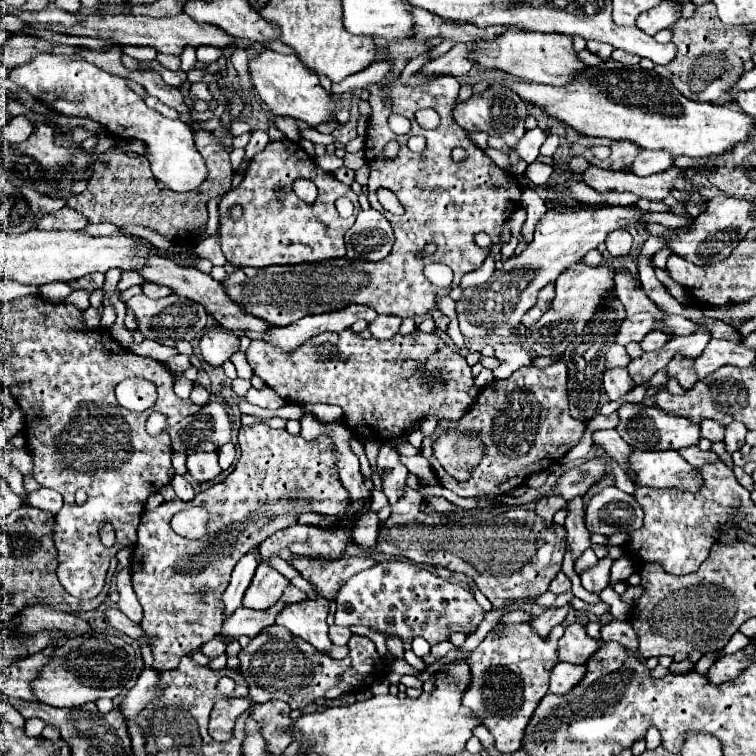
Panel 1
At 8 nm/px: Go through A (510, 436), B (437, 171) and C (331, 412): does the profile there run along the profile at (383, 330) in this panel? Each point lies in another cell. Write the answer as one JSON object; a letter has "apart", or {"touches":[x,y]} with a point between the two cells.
{"A":"apart","B":{"touches":[392,315]},"C":"apart"}

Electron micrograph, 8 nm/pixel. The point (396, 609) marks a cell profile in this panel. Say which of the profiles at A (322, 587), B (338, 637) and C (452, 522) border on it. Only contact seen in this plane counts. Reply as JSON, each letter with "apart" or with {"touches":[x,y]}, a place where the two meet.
{"A":{"touches":[352,576]},"B":{"touches":[341,625]},"C":{"touches":[411,560]}}

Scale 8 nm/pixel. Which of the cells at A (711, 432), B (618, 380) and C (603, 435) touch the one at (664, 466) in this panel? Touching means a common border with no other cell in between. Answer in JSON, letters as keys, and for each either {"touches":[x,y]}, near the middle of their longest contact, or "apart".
{"A":"apart","B":"apart","C":{"touches":[627,461]}}

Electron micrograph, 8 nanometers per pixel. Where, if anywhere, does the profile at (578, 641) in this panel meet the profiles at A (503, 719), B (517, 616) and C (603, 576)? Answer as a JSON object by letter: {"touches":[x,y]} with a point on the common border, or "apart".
{"A":{"touches":[556,645]},"B":"apart","C":"apart"}

